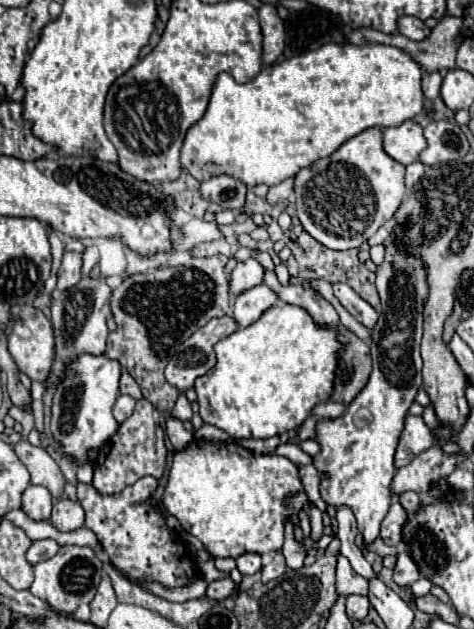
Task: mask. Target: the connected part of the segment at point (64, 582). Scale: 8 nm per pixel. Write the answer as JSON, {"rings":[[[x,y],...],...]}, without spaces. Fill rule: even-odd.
{"rings":[[[64,545],[52,559],[34,565],[34,583],[30,585],[30,593],[40,597],[60,613],[74,613],[78,605],[90,603],[94,599],[100,577],[102,577],[102,561],[90,547]]]}

